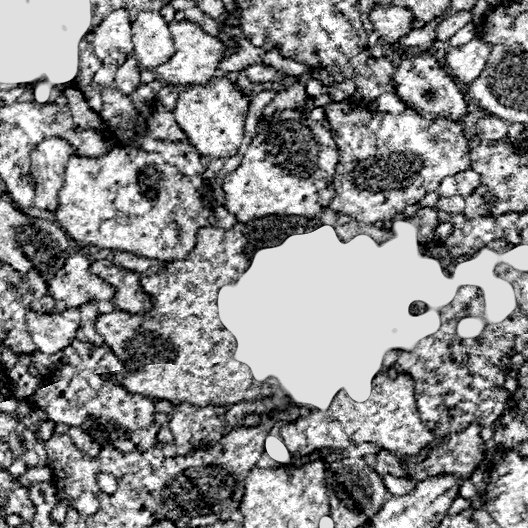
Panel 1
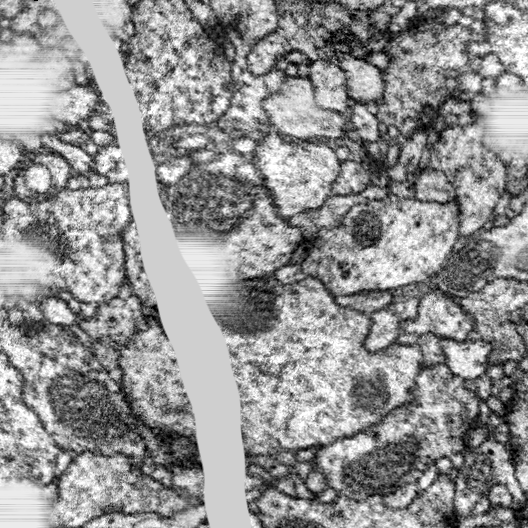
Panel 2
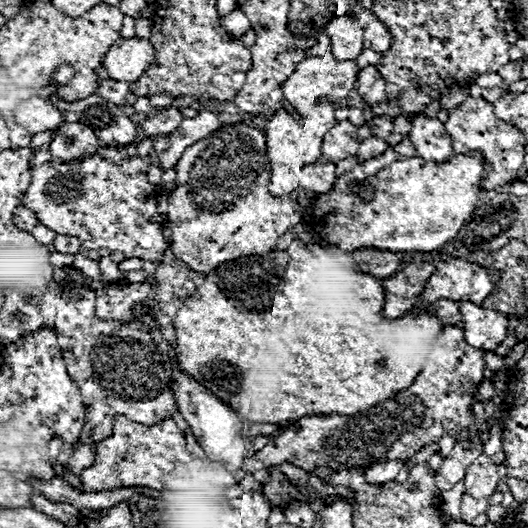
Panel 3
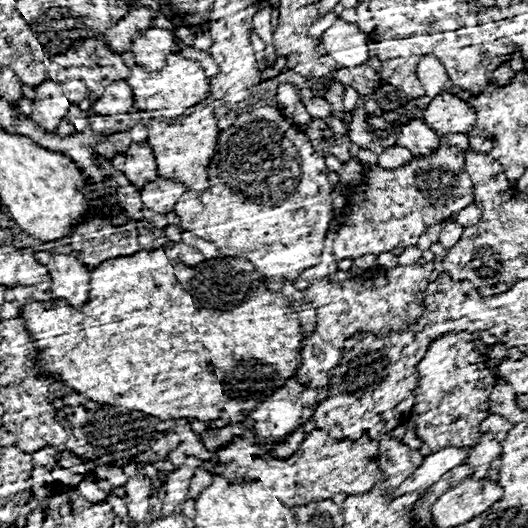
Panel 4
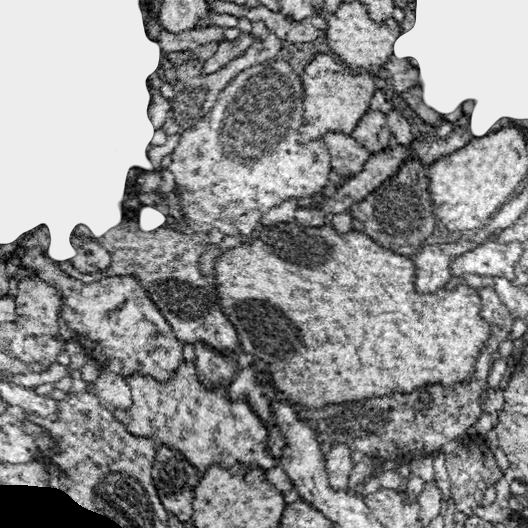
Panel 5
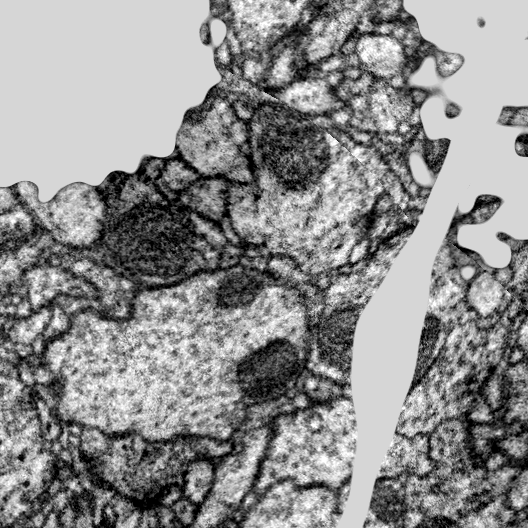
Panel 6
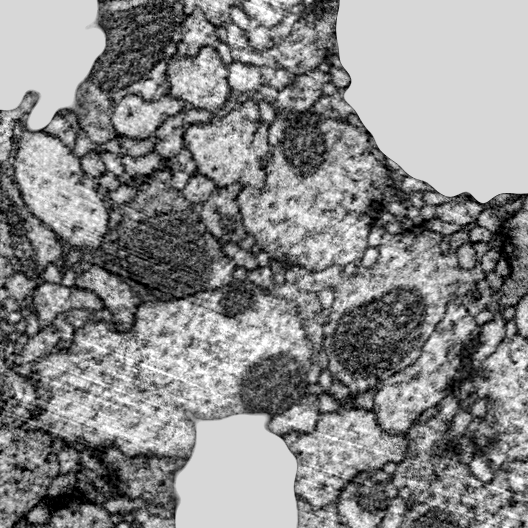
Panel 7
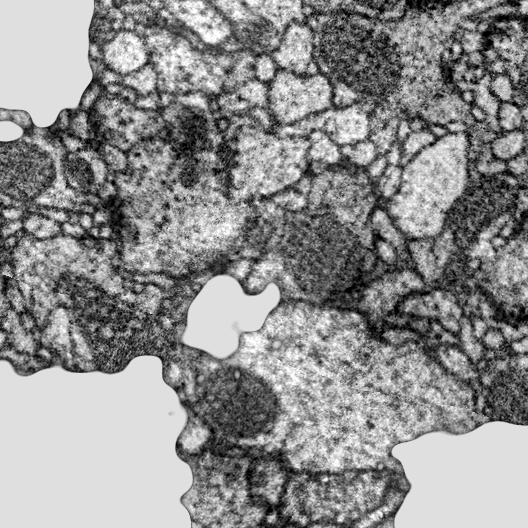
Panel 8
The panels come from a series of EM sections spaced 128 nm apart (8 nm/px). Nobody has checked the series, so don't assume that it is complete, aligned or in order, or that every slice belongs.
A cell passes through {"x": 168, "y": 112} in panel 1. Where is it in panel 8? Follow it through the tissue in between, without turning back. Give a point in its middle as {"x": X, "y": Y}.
{"x": 292, "y": 201}

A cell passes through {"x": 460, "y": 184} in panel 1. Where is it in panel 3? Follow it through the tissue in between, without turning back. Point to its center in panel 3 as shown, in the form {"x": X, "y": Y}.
{"x": 26, "y": 220}

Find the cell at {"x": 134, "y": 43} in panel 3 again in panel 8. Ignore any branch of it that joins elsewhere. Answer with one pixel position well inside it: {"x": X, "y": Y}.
{"x": 127, "y": 53}

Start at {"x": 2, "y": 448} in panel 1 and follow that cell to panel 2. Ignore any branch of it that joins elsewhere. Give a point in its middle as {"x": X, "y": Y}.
{"x": 499, "y": 496}

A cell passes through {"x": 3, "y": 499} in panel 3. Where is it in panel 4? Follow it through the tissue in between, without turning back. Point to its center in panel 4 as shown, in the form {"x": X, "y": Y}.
{"x": 486, "y": 450}

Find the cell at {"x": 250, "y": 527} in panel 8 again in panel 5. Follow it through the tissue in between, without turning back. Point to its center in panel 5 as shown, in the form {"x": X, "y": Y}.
{"x": 202, "y": 428}

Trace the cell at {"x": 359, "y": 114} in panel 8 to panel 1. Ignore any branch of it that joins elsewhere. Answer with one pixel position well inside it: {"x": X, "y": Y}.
{"x": 48, "y": 159}

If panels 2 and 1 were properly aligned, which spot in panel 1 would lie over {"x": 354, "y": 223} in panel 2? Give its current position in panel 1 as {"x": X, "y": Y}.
{"x": 164, "y": 176}

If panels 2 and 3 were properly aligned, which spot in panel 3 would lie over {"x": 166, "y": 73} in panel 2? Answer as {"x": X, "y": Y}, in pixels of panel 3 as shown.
{"x": 188, "y": 46}

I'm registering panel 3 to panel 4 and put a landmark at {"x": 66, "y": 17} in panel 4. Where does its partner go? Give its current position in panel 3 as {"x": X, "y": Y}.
{"x": 407, "y": 21}

